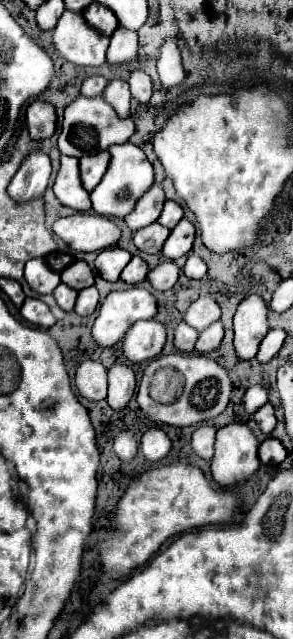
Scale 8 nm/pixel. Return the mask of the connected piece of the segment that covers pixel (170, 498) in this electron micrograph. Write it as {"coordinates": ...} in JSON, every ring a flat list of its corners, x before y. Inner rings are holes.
{"coordinates":[[184,460,148,470,128,486,116,506,112,518,116,536,104,540,100,550,102,572,108,578,122,578,132,568,144,564,170,536,182,534,196,526,224,522,232,516,234,508,236,498,230,492,216,492,204,478,202,470]]}

